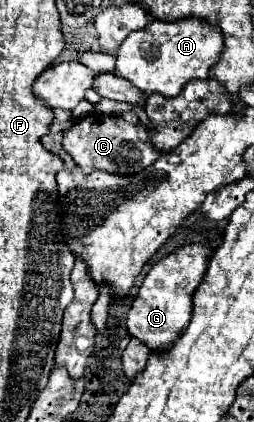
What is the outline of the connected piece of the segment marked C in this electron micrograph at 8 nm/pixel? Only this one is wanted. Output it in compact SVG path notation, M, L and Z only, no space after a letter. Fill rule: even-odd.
M88 115L82 121L74 123L72 129L64 131L64 149L70 153L74 163L82 169L82 173L92 173L94 169L118 173L118 175L134 175L142 173L142 169L150 167L160 155L158 149L148 139L148 127L138 123L126 123L122 117L108 117L108 115Z

